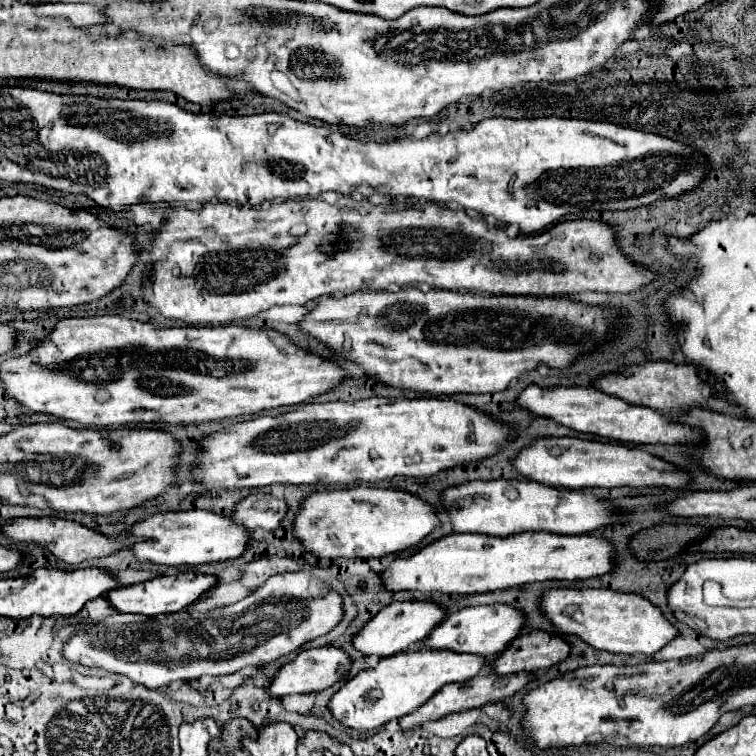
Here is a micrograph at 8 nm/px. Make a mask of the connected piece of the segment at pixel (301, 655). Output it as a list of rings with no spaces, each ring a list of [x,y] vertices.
[[[319,647],[319,649],[301,649],[295,659],[285,663],[271,679],[267,691],[271,697],[283,697],[293,693],[311,693],[311,691],[323,691],[331,687],[333,683],[341,681],[351,667],[351,659],[337,647]]]

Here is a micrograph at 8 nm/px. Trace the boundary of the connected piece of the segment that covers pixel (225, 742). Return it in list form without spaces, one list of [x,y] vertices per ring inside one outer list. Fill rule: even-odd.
[[[237,719],[237,721],[231,721],[229,725],[225,725],[221,729],[221,739],[215,743],[217,751],[219,753],[233,753],[237,749],[241,749],[241,739],[243,737],[251,737],[251,739],[257,739],[257,729],[253,729],[253,725],[249,725],[249,721],[243,721],[243,719]]]

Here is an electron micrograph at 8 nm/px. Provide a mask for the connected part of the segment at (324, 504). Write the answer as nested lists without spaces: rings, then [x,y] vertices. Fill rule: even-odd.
[[[353,487],[305,495],[293,521],[293,535],[317,559],[383,557],[417,545],[437,523],[433,507],[407,491]]]

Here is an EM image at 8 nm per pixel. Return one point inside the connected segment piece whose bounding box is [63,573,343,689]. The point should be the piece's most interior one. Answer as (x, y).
(286, 611)

